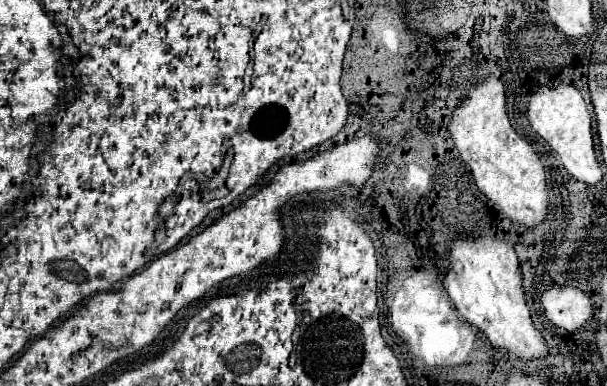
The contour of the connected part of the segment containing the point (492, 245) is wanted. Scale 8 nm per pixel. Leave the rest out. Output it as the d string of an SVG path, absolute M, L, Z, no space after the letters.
M492 236L456 238L448 248L450 266L444 278L444 288L456 306L456 310L474 326L486 332L492 344L502 344L502 350L528 360L542 360L548 354L548 346L540 332L532 326L530 312L522 292L520 262L514 246L506 240Z

